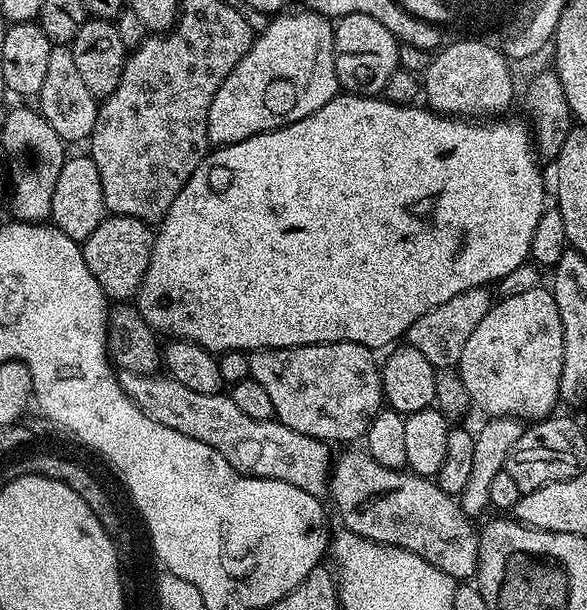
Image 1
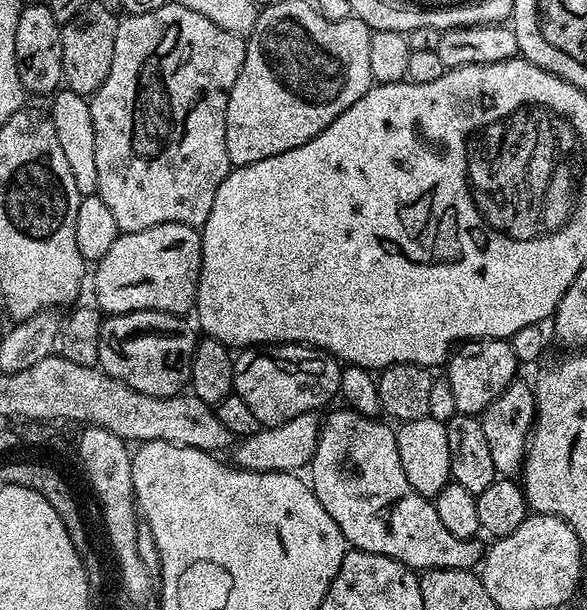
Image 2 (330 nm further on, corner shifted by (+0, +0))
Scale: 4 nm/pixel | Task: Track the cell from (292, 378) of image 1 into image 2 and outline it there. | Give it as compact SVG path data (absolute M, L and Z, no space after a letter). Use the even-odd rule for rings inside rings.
M305 343L245 348L232 361L232 392L250 406L261 426L273 428L282 422L299 421L327 400L336 400L341 371L336 357Z

